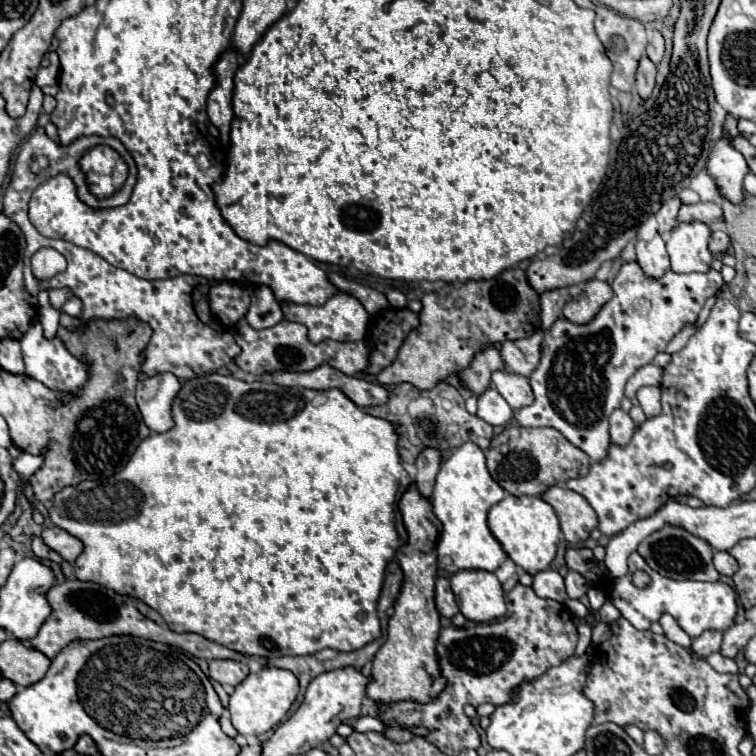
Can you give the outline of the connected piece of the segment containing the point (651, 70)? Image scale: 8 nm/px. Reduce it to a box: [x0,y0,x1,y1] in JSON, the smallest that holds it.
[636,56,656,100]

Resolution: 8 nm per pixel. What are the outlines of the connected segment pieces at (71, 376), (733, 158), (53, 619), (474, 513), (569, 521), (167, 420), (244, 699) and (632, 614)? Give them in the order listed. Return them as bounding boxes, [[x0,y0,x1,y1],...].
[[20,314,90,396],[706,114,750,204],[28,580,244,660],[432,442,508,574],[542,486,598,544],[136,374,180,432],[228,666,298,736],[606,552,738,638]]

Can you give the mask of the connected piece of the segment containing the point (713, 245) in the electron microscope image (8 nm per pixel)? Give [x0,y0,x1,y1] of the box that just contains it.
[710,230,730,256]

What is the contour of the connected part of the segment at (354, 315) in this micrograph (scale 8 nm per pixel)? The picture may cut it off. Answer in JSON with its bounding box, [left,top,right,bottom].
[282,294,370,344]

